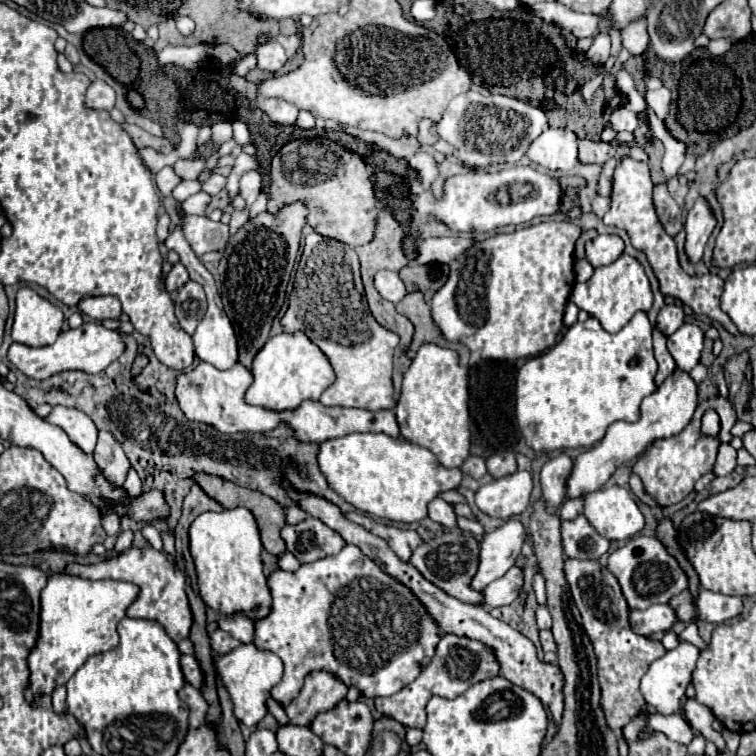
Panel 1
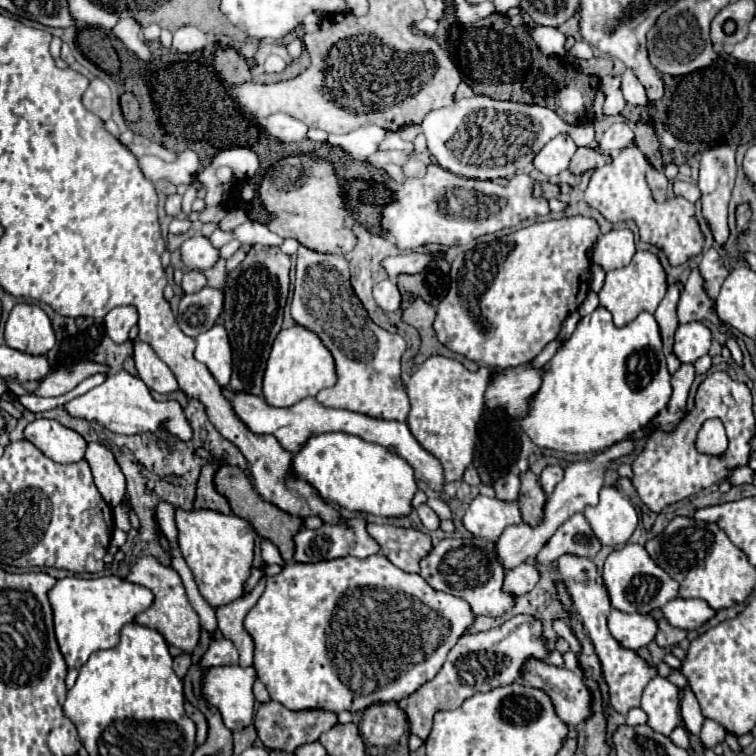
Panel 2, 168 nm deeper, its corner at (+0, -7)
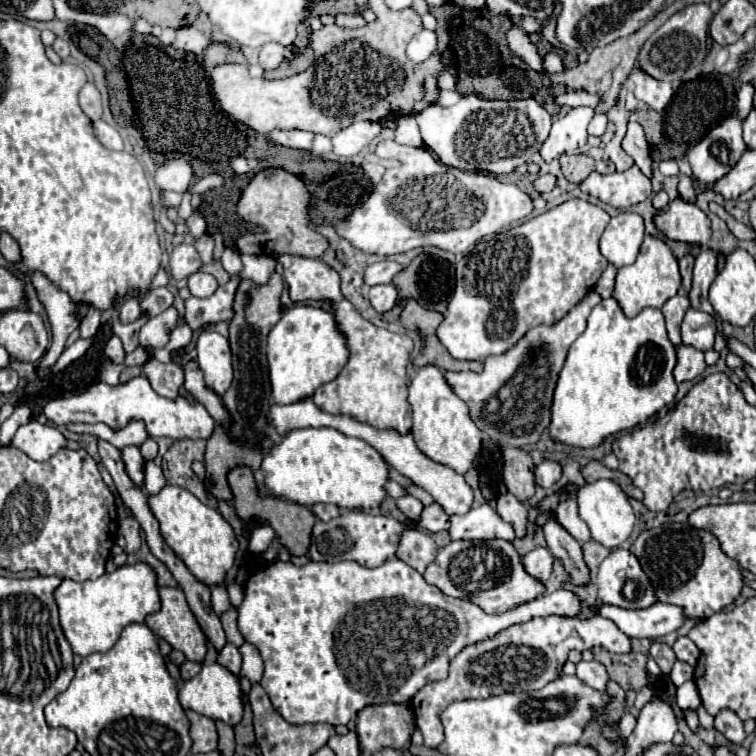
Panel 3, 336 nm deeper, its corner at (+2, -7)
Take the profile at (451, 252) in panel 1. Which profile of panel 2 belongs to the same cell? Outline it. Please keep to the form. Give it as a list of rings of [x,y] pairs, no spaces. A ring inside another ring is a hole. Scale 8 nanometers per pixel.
[[[408,252],[400,254],[394,258],[384,258],[382,268],[386,270],[388,278],[396,278],[398,274],[416,274],[418,270],[426,268],[426,262],[430,262],[434,254],[418,254],[418,252]]]

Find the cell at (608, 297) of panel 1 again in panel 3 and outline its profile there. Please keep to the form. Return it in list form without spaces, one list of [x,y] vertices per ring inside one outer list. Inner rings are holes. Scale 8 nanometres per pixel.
[[[646,236],[644,242],[642,242],[642,246],[640,246],[640,254],[638,254],[636,262],[630,264],[630,266],[622,266],[618,270],[612,298],[616,298],[616,302],[624,310],[626,318],[634,318],[646,306],[650,306],[650,308],[662,308],[662,304],[668,298],[672,298],[678,292],[678,288],[680,288],[678,262],[672,256],[670,248],[662,240]]]

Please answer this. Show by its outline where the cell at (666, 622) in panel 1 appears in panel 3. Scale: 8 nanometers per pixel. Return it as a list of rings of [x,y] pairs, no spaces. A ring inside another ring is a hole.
[[[600,614],[590,620],[578,620],[568,616],[532,618],[528,622],[508,626],[508,630],[500,630],[496,638],[486,638],[484,642],[464,646],[464,650],[460,650],[460,654],[450,662],[448,678],[426,684],[410,702],[416,728],[424,736],[424,746],[436,748],[444,740],[440,714],[446,710],[448,704],[468,698],[488,698],[504,692],[538,690],[560,676],[562,664],[566,662],[566,656],[572,648],[582,652],[590,650],[596,644],[610,652],[632,650],[632,640],[610,618],[600,618]]]

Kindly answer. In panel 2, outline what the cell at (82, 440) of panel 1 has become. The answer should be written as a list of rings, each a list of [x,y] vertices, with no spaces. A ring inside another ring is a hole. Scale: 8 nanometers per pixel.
[[[36,418],[30,422],[24,428],[24,438],[58,464],[78,462],[86,452],[86,442],[78,432],[46,418]]]

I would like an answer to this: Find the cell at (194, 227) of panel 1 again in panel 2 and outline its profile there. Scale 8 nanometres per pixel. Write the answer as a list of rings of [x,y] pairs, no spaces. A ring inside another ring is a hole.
[[[196,234],[180,246],[180,256],[182,256],[182,262],[190,270],[200,270],[202,272],[202,270],[208,270],[216,264],[218,250],[210,244],[208,238]]]

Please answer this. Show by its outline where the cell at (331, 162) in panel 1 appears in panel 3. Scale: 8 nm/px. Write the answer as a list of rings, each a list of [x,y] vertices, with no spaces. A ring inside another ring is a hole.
[[[266,168],[262,172],[258,172],[252,178],[252,182],[246,186],[236,212],[246,222],[252,222],[252,224],[284,238],[284,242],[286,242],[284,246],[290,254],[320,258],[324,254],[324,250],[328,248],[328,238],[324,238],[320,232],[316,232],[308,226],[310,224],[308,212],[310,212],[310,204],[312,204],[310,198],[312,198],[312,194],[308,192],[308,188],[300,176],[290,174],[282,168]]]

